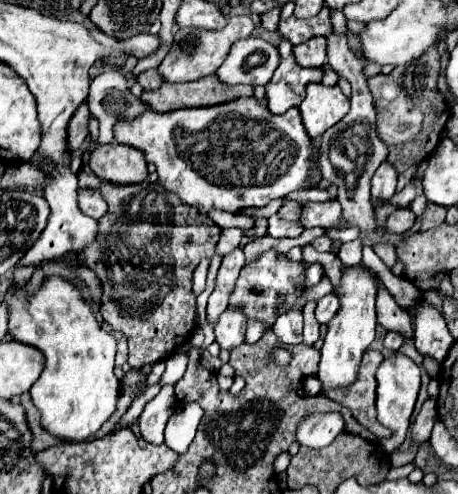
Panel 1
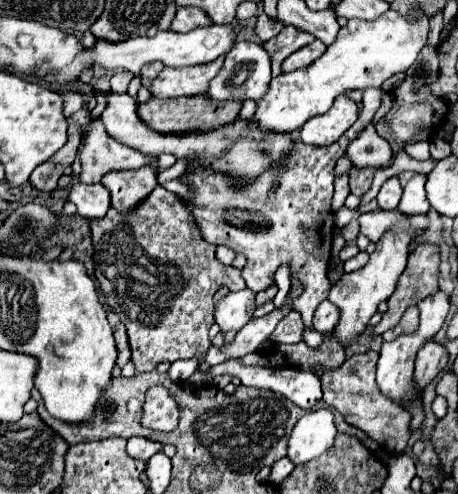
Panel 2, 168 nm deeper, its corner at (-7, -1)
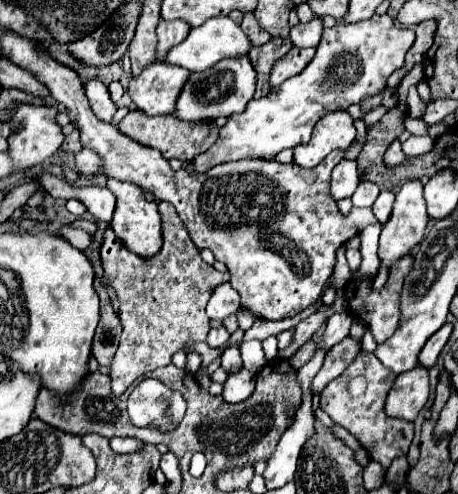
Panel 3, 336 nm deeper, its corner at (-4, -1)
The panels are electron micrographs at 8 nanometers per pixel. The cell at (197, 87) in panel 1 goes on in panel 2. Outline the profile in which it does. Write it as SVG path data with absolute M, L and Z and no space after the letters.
M204 95L186 97L186 99L180 97L176 101L160 101L156 97L150 97L146 103L138 105L138 117L156 133L184 135L184 133L196 133L196 131L214 131L214 129L238 119L238 111L240 111L238 101L226 101L222 109L218 109L218 107L222 107L222 105L216 101L208 101L208 97L204 97Z

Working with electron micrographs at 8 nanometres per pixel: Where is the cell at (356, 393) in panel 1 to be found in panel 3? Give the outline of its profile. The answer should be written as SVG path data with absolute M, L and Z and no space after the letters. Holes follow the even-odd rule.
M361 351L353 363L341 373L337 379L325 385L321 391L321 409L333 419L335 425L345 427L353 437L359 439L359 443L367 449L369 457L379 461L385 469L391 465L395 457L407 455L411 439L413 439L413 423L403 419L393 419L385 413L385 397L395 381L395 375L381 365L381 361L367 351ZM361 381L365 383L365 389L361 389Z

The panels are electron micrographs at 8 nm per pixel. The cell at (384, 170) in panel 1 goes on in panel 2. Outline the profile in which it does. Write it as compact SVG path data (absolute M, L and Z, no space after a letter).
M392 177L388 179L382 187L380 187L380 193L376 197L380 209L396 209L398 203L400 203L400 197L402 197L402 187L400 187L400 181L398 177Z

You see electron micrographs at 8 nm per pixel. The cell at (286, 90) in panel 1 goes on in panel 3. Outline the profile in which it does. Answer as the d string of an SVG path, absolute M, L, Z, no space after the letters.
M375 13L371 19L357 23L337 21L335 27L323 31L313 61L299 75L271 89L265 97L249 101L243 113L229 117L217 143L193 159L193 171L203 173L219 163L247 157L273 159L281 149L307 143L315 123L327 111L347 109L351 103L379 93L387 77L403 65L413 41L415 31L397 27L387 13Z

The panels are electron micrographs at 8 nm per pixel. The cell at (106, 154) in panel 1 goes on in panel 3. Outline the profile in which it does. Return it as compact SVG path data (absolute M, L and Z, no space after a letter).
M107 179L107 187L115 193L117 197L117 207L113 213L113 231L117 233L117 237L125 243L125 247L141 257L151 257L157 253L157 249L161 249L163 241L161 241L161 219L159 219L159 211L157 211L157 203L153 199L145 197L145 191L133 183L127 181L119 181L119 179Z

